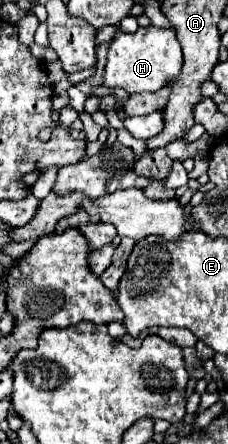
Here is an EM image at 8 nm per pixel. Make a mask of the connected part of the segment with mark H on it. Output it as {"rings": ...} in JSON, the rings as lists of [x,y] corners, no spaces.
{"rings":[[[155,26],[139,28],[135,34],[117,30],[111,40],[109,52],[107,52],[103,86],[123,88],[129,94],[157,92],[169,80],[173,80],[181,74],[181,64],[183,64],[183,56],[181,56],[181,48],[179,48],[179,42],[177,42],[173,30],[155,28]]]}

